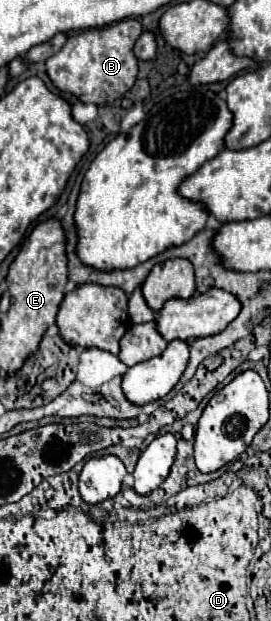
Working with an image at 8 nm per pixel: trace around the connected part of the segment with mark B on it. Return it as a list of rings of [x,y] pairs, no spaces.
[[[123,19],[109,27],[69,35],[63,49],[47,59],[47,75],[59,91],[71,93],[83,103],[113,103],[121,99],[135,83],[139,61],[133,55],[133,45],[141,31],[143,29],[137,19]]]

